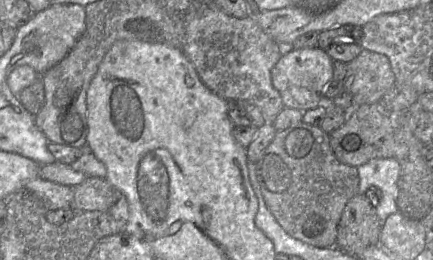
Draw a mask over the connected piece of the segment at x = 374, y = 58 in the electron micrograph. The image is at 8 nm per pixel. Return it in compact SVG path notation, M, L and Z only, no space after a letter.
M363 49L355 59L347 63L344 87L352 95L355 106L378 103L395 82L395 75L386 55Z

